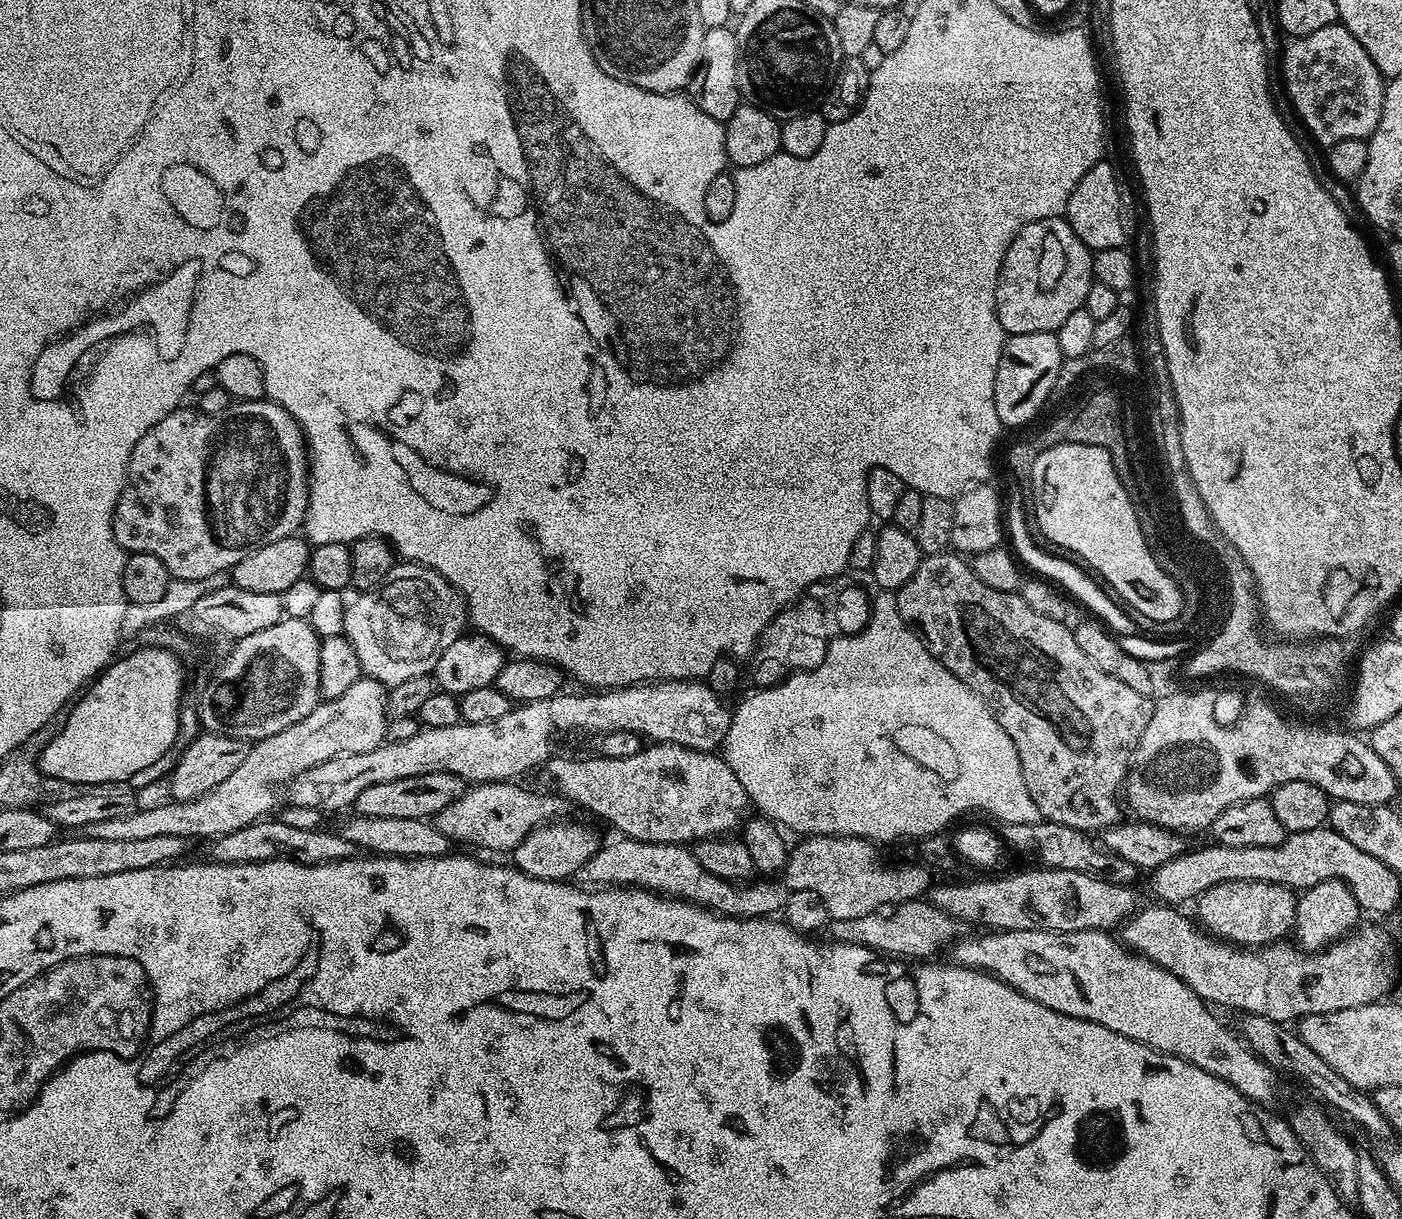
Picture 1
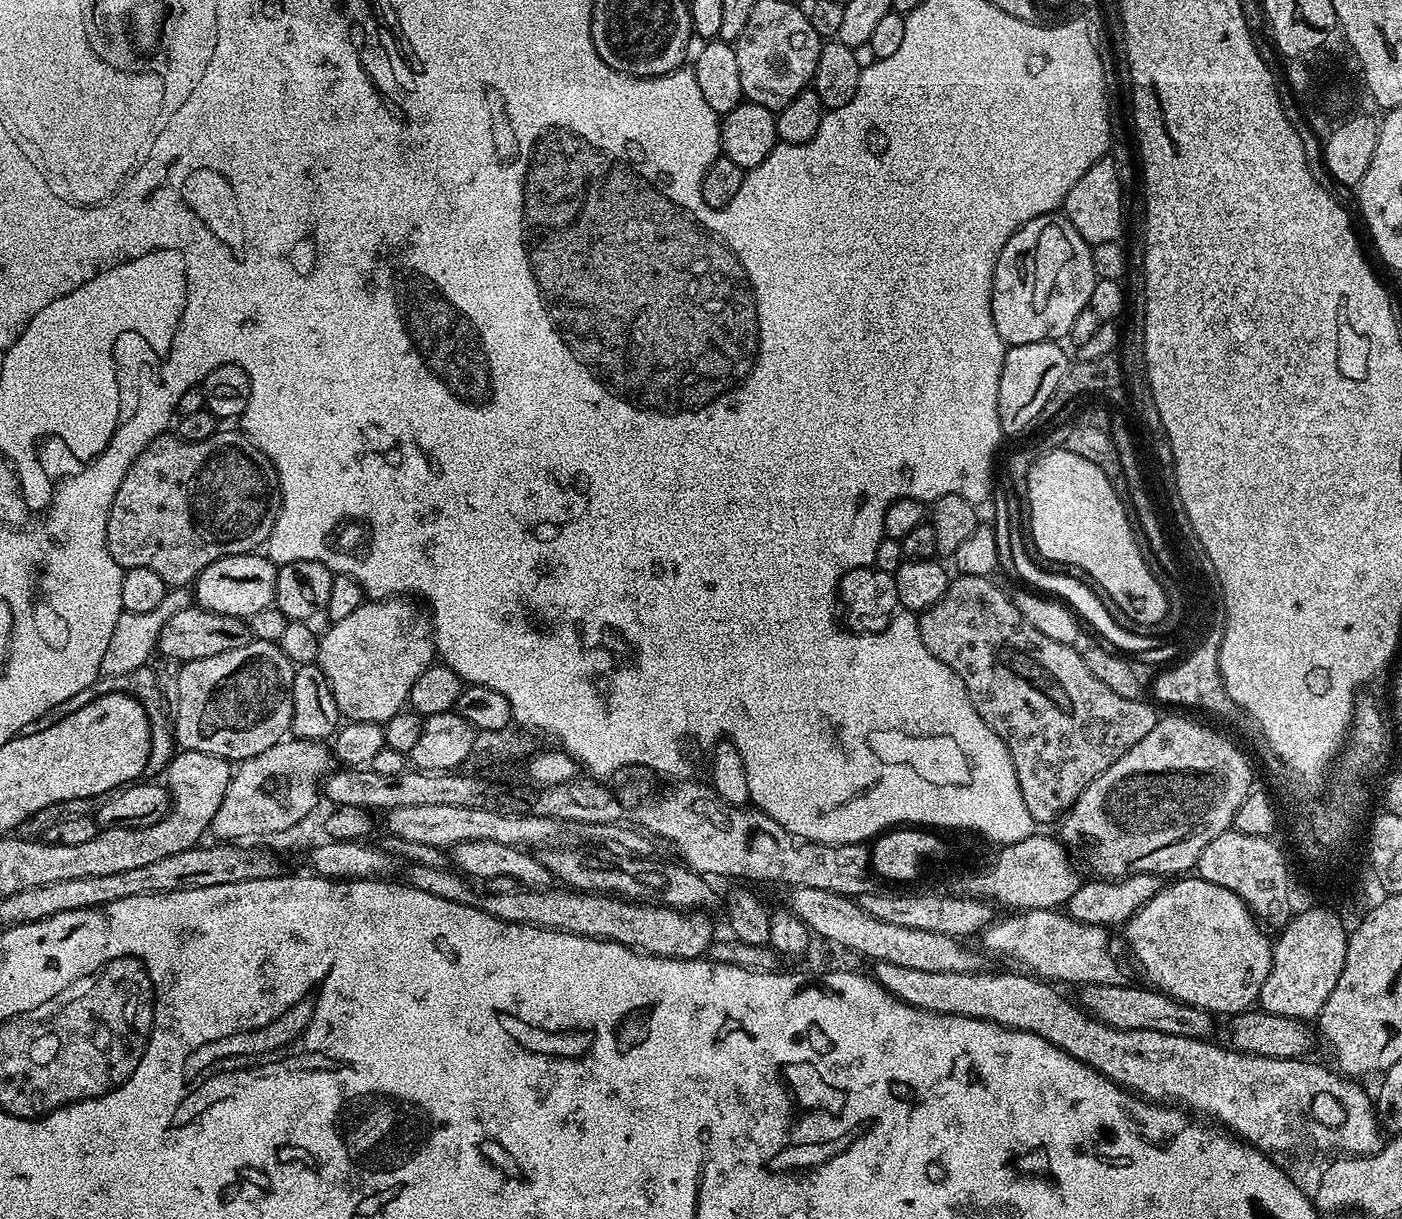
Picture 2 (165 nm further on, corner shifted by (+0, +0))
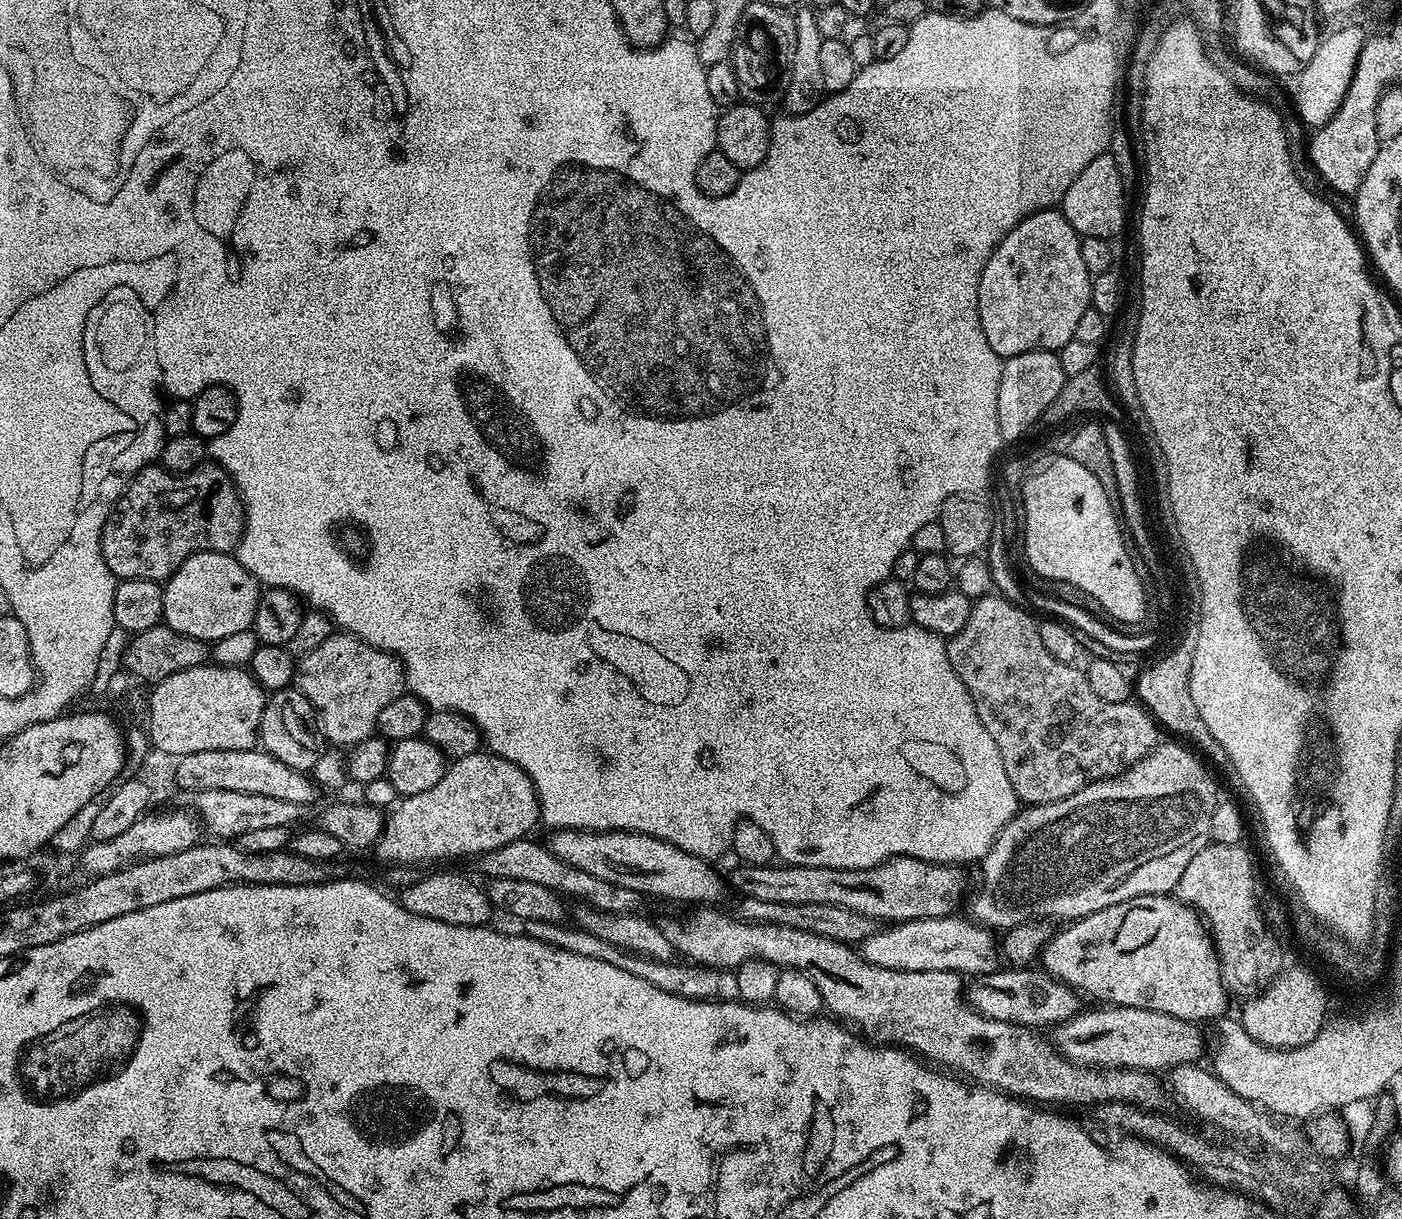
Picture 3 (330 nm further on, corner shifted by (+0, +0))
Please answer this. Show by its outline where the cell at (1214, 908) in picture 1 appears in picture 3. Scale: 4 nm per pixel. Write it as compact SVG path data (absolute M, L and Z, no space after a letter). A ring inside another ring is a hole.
M1165 894L1162 896L1139 896L1130 898L1121 904L1106 906L1106 910L1098 910L1089 916L1083 916L1080 920L1073 920L1067 926L1055 933L1049 944L1045 944L1042 949L1043 971L1053 976L1055 980L1060 980L1068 985L1069 988L1075 988L1077 993L1085 997L1093 996L1108 1006L1119 1006L1121 1008L1141 1008L1142 1010L1154 1010L1158 1014L1170 1014L1179 1020L1191 1020L1193 1022L1215 1022L1225 1015L1230 1001L1230 993L1227 986L1224 985L1224 979L1220 973L1220 959L1216 956L1216 947L1212 945L1212 937L1209 936L1205 921L1195 908L1189 904L1184 904L1177 900L1175 895Z

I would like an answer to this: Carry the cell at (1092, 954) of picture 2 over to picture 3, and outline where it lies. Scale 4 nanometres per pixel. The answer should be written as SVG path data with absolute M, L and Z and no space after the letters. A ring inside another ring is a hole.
M953 914L881 927L862 941L862 955L866 962L886 966L886 970L942 970L958 972L964 978L985 976L987 972L997 971L998 940L992 937L995 936L993 929L968 918L959 920L958 917Z

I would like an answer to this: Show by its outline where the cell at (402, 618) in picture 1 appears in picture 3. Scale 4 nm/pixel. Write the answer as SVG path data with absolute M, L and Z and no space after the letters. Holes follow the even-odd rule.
M333 634L326 638L326 642L322 642L322 646L318 646L318 650L310 650L310 654L306 654L302 662L296 664L294 684L312 703L323 739L327 743L329 740L332 746L351 746L373 735L376 732L378 713L390 702L394 702L394 698L398 698L406 688L404 667L396 657L381 648L370 646L357 636L347 634Z

